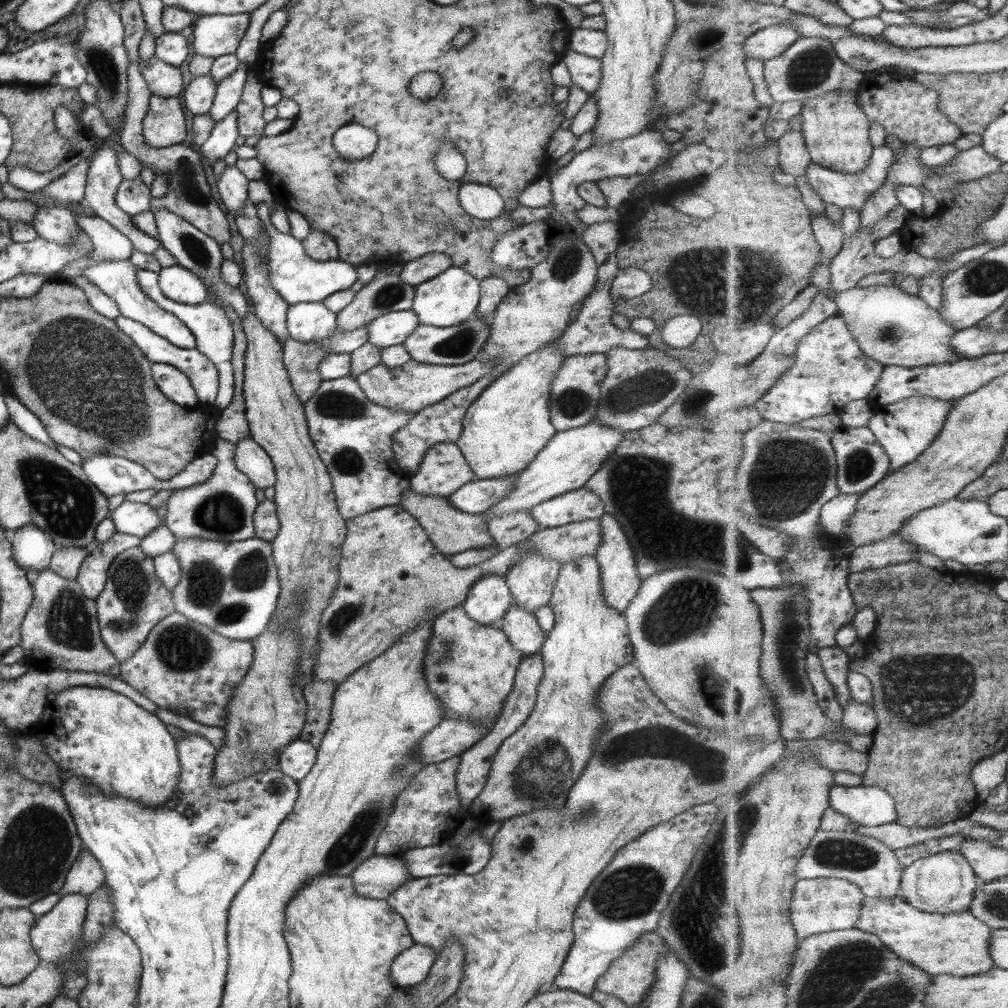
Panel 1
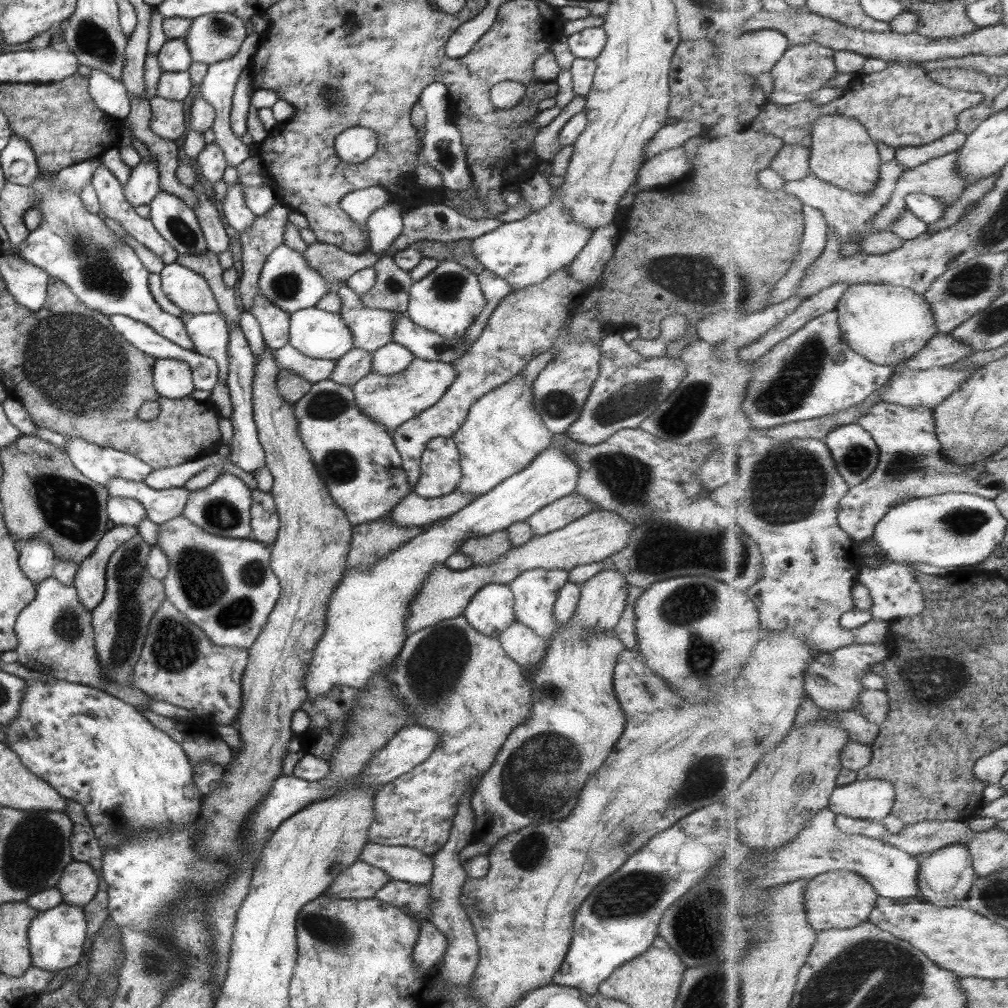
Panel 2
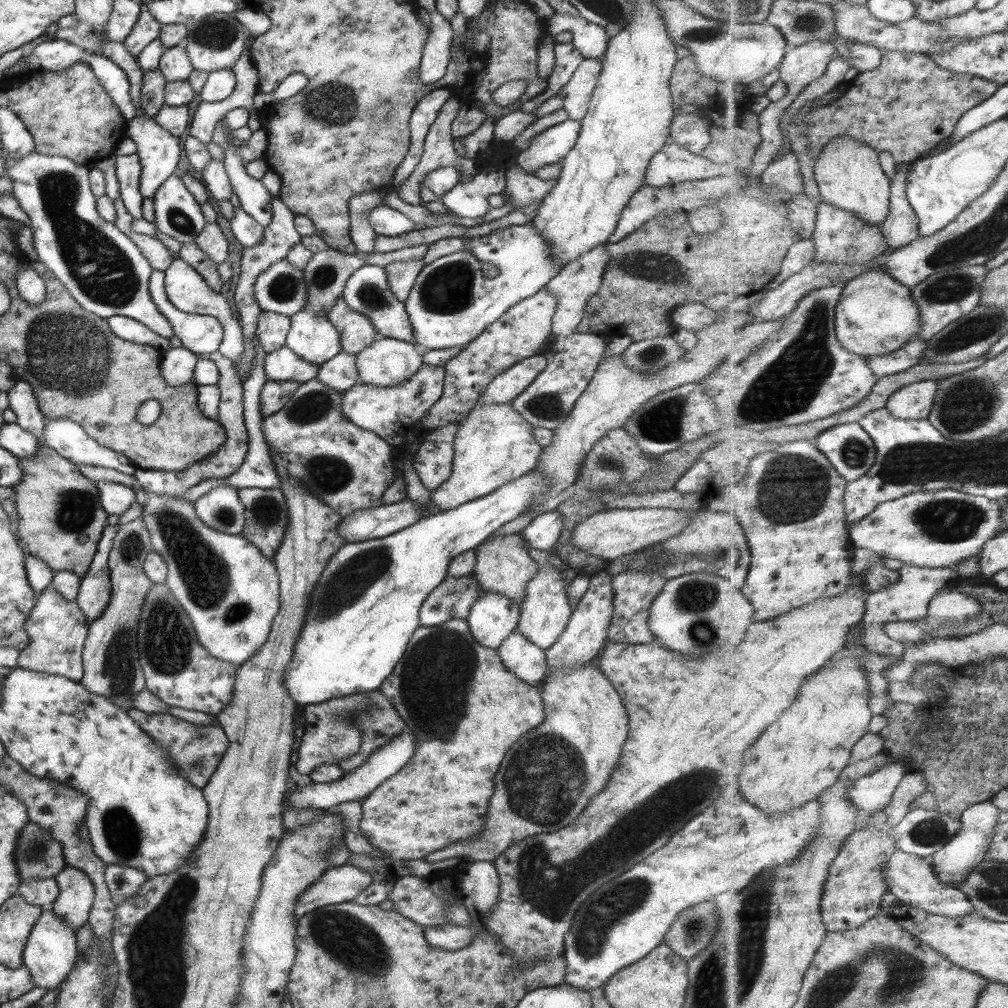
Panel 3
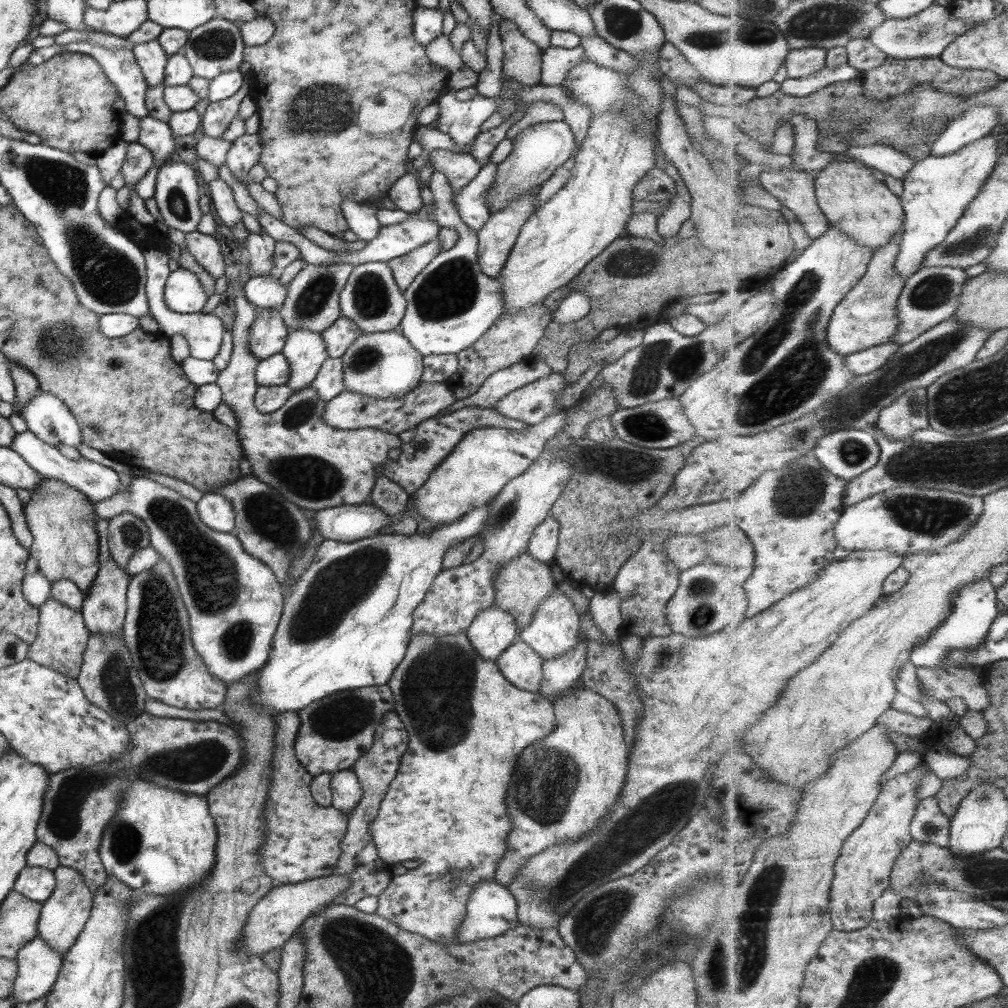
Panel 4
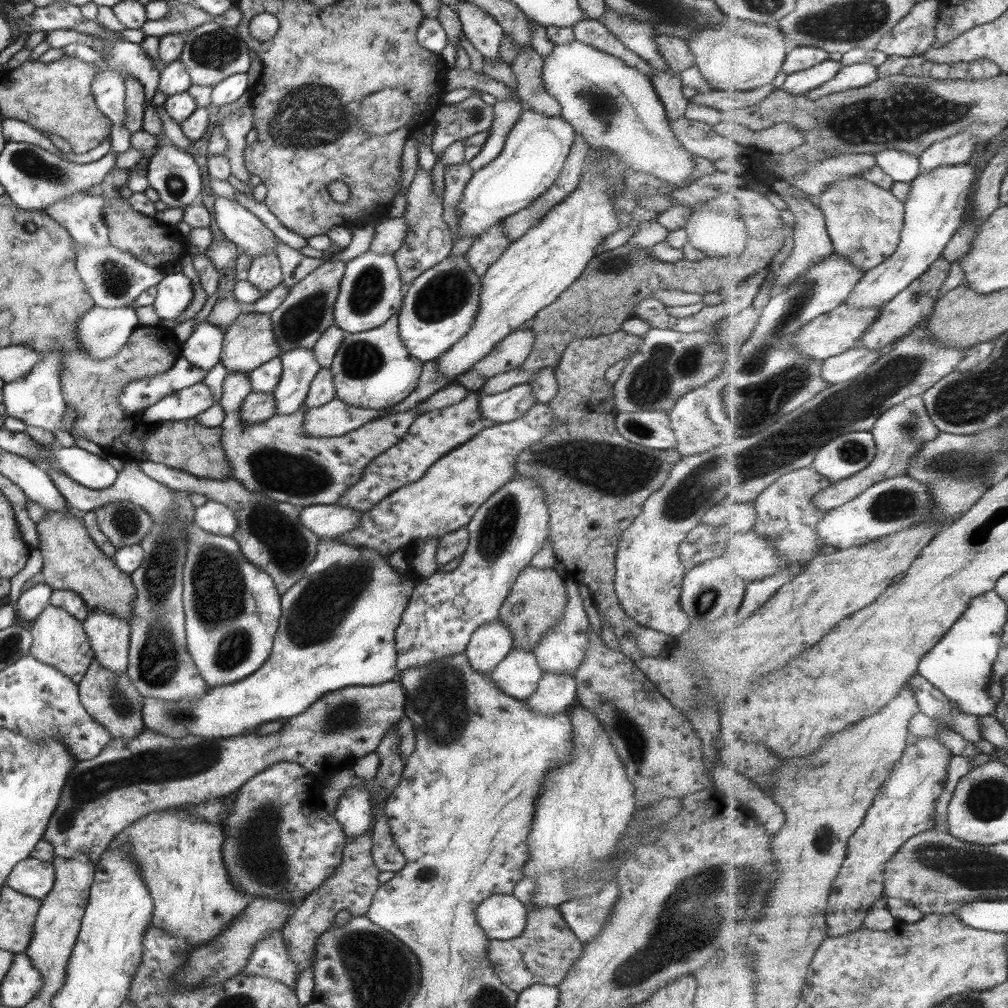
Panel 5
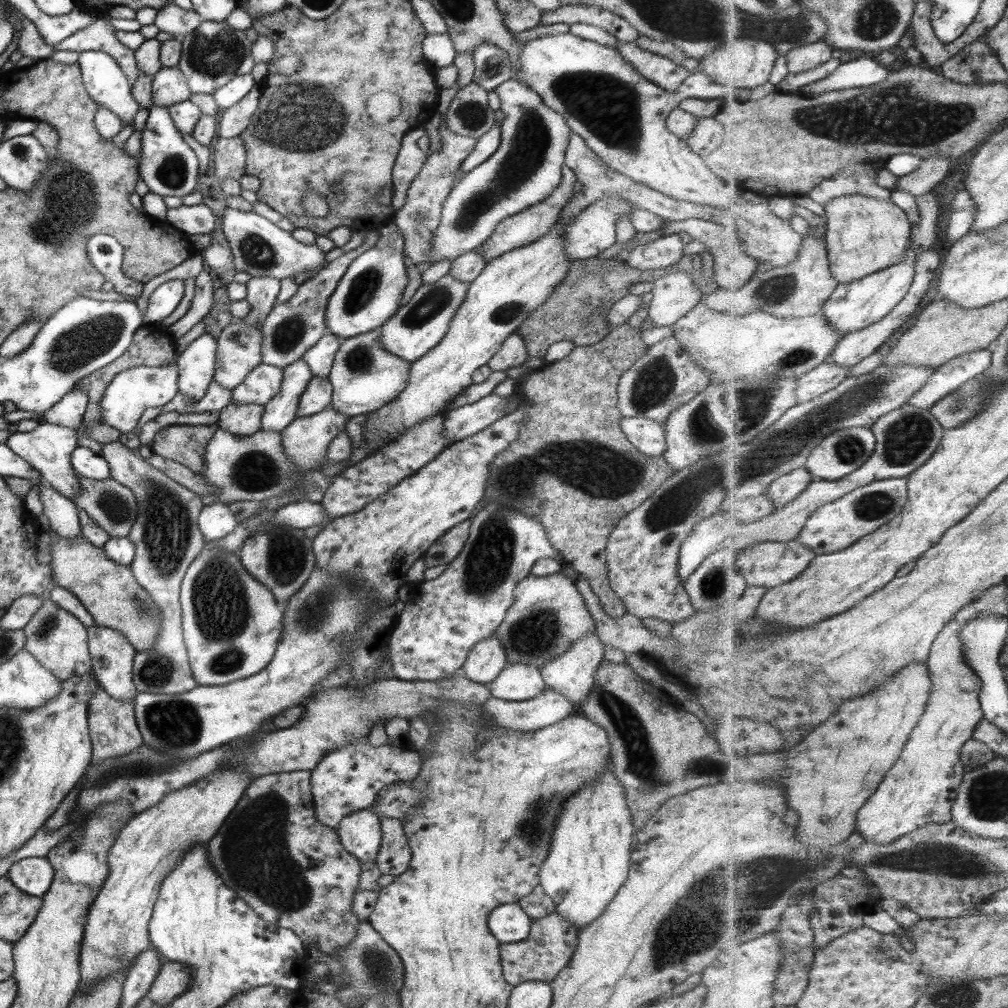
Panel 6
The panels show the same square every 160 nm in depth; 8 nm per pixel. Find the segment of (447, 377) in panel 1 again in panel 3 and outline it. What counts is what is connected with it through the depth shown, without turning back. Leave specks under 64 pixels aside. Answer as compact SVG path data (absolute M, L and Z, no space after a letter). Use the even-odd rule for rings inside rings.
M422 364L417 372L414 372L408 379L398 382L395 386L382 387L355 383L342 392L341 414L353 426L375 434L397 452L406 444L407 432L441 397L443 383L444 368L428 364Z

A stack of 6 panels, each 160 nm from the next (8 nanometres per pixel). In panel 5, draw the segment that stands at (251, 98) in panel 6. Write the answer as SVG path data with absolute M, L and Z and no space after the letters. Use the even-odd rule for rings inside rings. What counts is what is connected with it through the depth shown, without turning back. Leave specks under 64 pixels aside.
M248 101L247 107L228 116L220 126L221 134L226 138L227 146L224 156L228 158L230 174L248 188L254 186L249 183L249 173L244 167L243 151L247 144L245 143L245 134L252 128L251 107Z

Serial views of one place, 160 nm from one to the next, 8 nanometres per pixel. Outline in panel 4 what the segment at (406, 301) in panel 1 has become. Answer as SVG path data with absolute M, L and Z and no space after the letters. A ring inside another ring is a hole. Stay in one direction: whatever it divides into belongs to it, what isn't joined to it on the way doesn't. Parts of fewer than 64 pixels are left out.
M438 237L419 248L410 250L407 254L387 261L398 289L403 292L412 280L428 265L428 262L441 252Z

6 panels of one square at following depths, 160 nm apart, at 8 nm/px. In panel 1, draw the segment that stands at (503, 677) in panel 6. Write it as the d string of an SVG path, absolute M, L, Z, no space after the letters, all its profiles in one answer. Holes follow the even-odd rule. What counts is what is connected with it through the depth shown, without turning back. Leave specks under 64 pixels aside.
M513 604L500 618L498 627L510 643L525 656L537 653L546 635L528 610Z

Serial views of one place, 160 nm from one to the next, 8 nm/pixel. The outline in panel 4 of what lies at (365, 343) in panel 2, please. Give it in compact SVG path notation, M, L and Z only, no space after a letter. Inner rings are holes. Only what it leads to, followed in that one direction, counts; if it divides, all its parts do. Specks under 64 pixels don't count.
M341 314L331 326L320 333L325 343L327 356L336 359L340 358L345 350L351 346L351 343L363 332L354 322Z

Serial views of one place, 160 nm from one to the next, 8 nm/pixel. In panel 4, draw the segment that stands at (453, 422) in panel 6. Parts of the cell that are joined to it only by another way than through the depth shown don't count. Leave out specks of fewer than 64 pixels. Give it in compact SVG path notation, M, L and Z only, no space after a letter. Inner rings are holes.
M551 372L510 392L497 401L493 410L505 418L524 422L527 426L538 426L547 416L557 411L555 399L568 385L561 372Z

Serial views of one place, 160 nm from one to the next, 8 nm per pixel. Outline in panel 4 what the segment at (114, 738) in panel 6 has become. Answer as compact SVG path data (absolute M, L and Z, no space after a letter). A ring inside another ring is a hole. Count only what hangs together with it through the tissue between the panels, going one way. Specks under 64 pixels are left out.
M89 634L82 652L82 663L76 682L85 698L93 703L93 706L104 710L111 718L117 719L119 722L124 723L144 711L144 700L147 696L122 636Z

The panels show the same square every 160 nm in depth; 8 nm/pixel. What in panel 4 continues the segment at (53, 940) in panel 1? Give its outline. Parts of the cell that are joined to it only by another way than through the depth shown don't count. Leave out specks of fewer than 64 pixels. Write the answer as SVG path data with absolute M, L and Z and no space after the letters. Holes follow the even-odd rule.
M39 935L34 937L17 951L15 958L17 974L12 996L16 997L17 1002L31 1002L45 997L62 965L59 952L51 950Z

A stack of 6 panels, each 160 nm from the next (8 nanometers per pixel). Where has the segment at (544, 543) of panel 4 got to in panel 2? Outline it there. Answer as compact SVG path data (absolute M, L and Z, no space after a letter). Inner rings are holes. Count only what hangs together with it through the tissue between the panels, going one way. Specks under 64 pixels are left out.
M567 495L542 506L526 518L535 536L545 536L563 528L572 520L577 520L594 509L594 502L581 495Z

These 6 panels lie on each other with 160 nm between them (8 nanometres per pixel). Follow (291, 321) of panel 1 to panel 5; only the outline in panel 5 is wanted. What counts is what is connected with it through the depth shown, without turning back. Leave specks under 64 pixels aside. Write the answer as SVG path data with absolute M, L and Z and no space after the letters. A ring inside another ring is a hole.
M295 347L278 354L282 371L273 390L275 414L291 414L304 402L310 382L320 369L312 349Z

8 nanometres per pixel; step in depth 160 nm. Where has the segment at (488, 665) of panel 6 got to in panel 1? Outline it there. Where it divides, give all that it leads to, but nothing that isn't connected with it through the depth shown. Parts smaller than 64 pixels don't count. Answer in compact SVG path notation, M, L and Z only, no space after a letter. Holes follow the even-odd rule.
M489 573L481 575L467 591L462 602L463 610L475 622L498 625L513 598L502 576Z

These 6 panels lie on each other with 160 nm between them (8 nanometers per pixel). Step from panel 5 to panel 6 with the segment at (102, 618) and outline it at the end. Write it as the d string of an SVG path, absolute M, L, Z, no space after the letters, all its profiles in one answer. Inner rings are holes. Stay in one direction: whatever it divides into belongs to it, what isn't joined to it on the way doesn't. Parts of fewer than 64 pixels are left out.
M93 624L85 628L85 631L88 640L88 655L91 659L91 672L93 672L93 677L95 677L95 681L97 681L99 687L103 687L105 692L114 699L131 699L133 701L133 697L137 692L133 686L133 680L131 679L132 658L135 651L131 643L126 640L125 635L111 630L109 627Z

